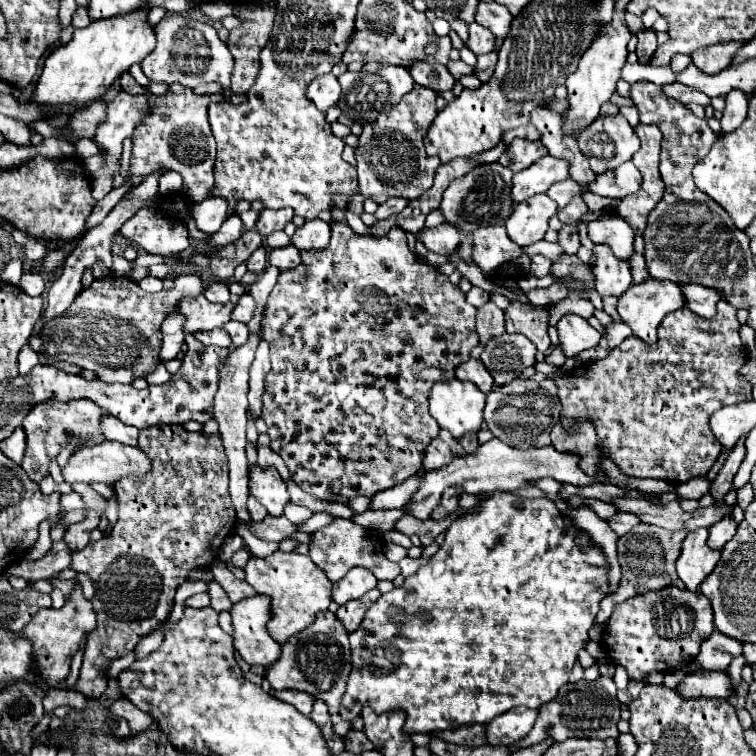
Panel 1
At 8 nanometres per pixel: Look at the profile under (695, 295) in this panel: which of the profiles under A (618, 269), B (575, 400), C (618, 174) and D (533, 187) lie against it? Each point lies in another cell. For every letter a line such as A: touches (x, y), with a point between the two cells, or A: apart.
A: apart
B: touches (702, 316)
C: apart
D: apart

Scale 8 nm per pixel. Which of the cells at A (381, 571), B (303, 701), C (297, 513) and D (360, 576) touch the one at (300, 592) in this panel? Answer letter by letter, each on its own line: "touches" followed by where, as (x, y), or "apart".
A: touches (321, 569)
B: apart
C: apart
D: touches (330, 592)

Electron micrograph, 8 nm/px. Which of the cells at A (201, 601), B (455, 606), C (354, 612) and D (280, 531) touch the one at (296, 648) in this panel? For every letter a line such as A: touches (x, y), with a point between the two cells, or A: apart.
A: apart
B: touches (346, 681)
C: touches (341, 623)
D: apart

